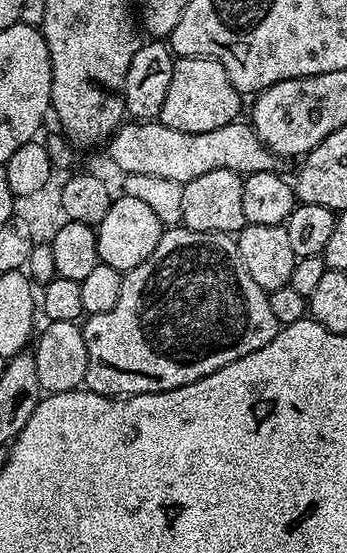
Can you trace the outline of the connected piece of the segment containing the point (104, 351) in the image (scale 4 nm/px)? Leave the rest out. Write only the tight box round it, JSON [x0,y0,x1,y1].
[82,226,279,396]

